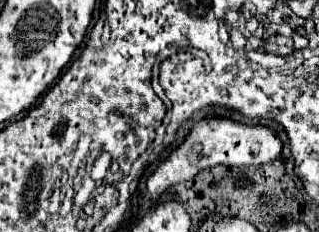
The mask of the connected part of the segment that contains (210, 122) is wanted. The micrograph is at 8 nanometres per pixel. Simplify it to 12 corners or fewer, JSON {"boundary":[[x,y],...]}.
{"boundary":[[224,116],[194,122],[148,176],[154,200],[216,164],[276,160],[282,142],[264,124]]}

